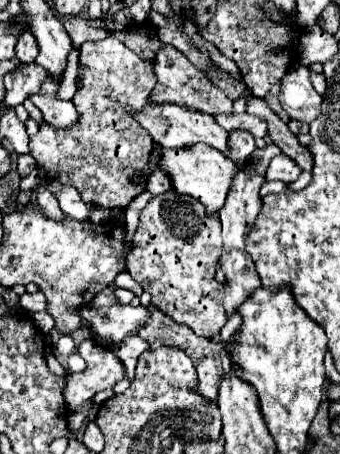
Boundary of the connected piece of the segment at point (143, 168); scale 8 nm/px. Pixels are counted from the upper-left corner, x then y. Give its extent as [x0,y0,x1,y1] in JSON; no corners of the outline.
[31,36,157,208]

